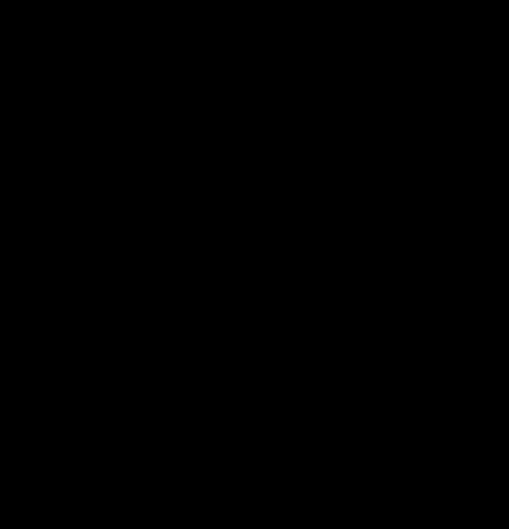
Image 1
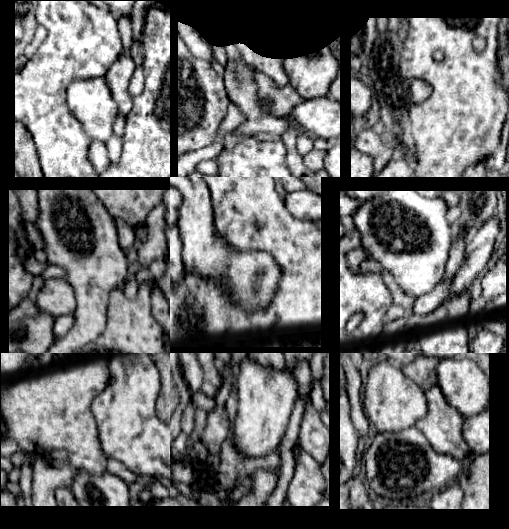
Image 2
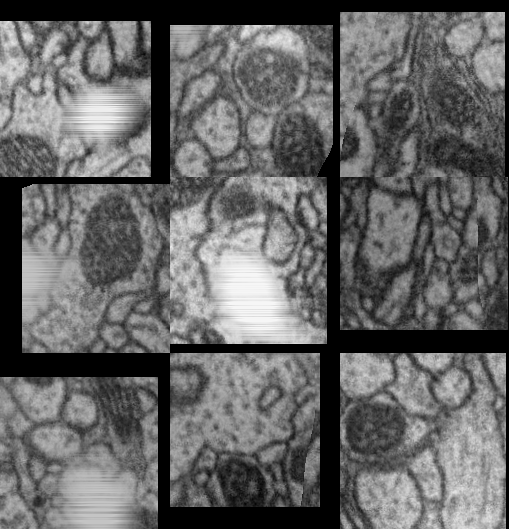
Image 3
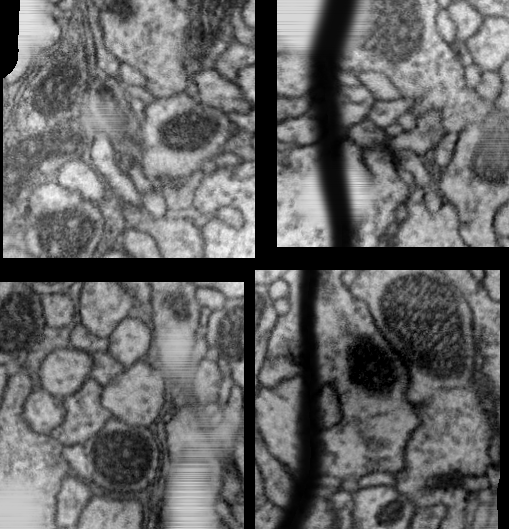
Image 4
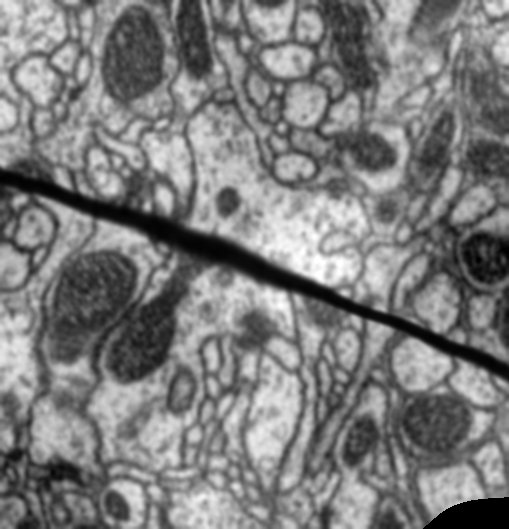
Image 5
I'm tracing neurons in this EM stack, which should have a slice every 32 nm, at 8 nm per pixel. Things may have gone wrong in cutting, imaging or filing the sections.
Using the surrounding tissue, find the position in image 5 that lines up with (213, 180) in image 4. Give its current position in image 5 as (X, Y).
(350, 206)

